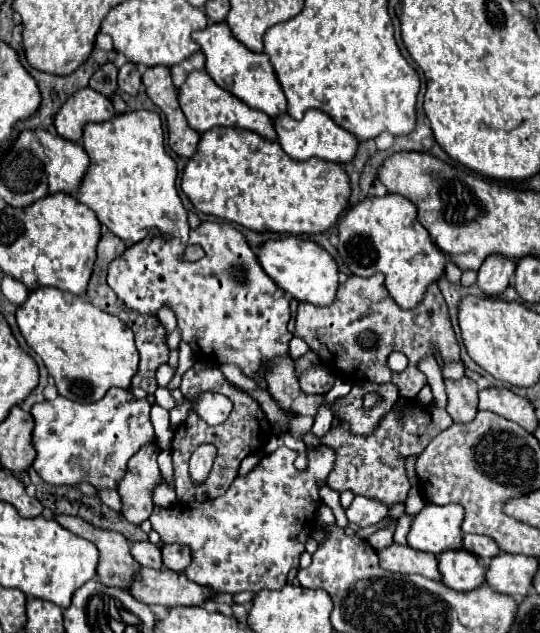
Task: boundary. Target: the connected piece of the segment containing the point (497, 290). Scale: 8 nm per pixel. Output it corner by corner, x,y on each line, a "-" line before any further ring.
488,256
478,270
478,288
486,296
500,296
508,286
510,278
514,276
516,262
504,256

